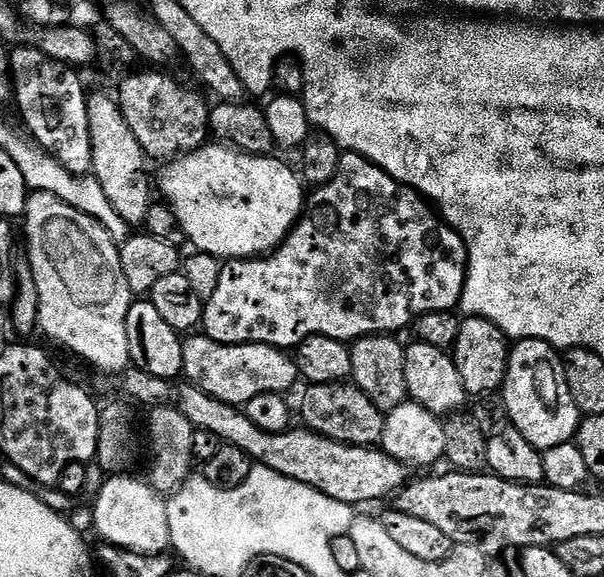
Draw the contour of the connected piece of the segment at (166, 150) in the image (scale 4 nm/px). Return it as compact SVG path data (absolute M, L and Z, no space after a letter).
M149 70L149 75L133 73L119 80L120 95L118 102L120 111L126 117L126 125L130 125L130 133L138 137L138 145L142 145L145 156L149 160L160 159L159 161L171 161L178 155L188 155L199 147L209 142L210 132L208 130L208 112L210 103L207 103L196 91L183 87L176 79L171 79L171 74L161 73L159 70Z

